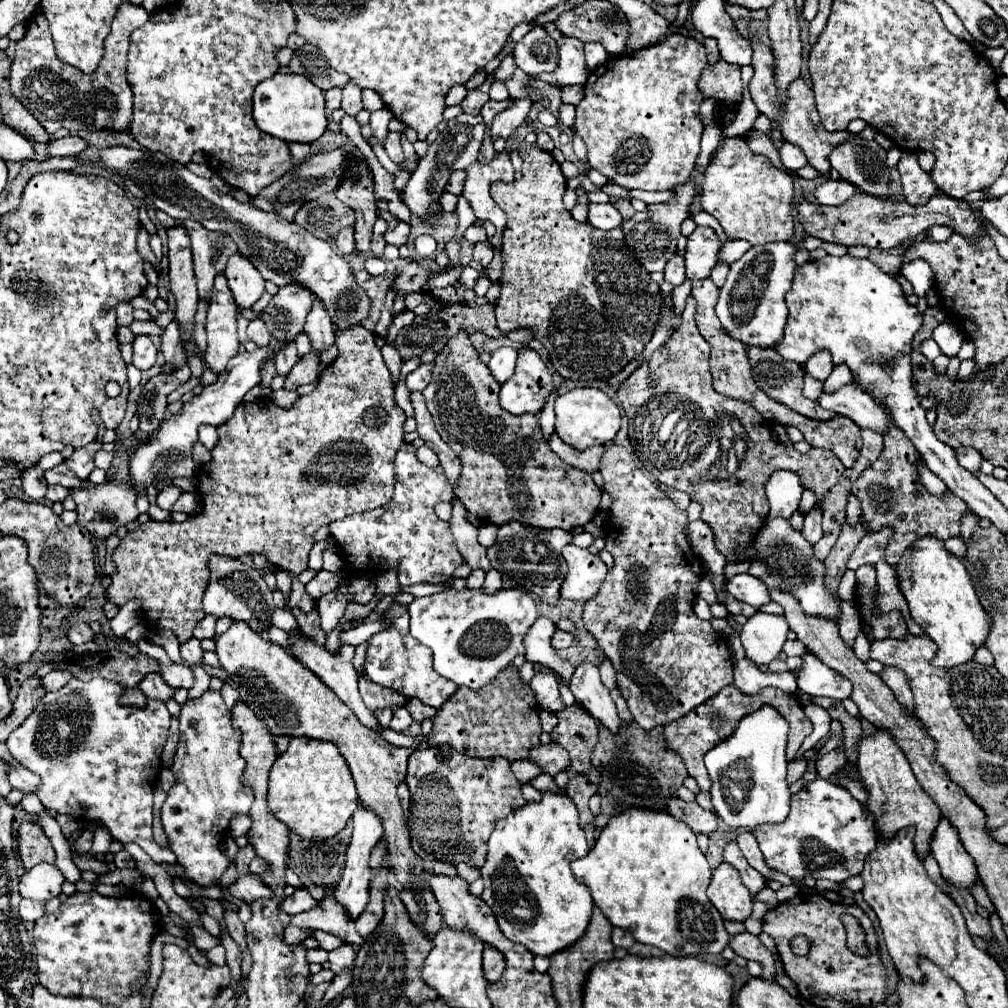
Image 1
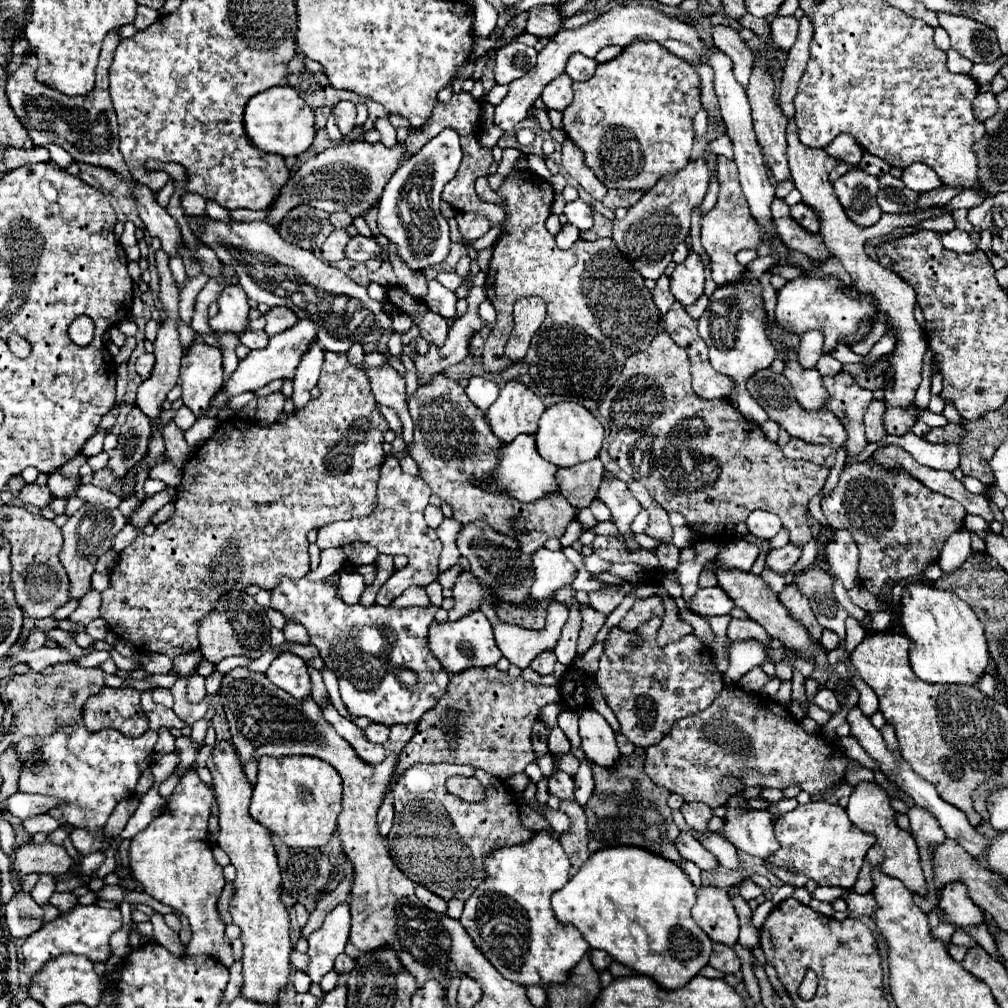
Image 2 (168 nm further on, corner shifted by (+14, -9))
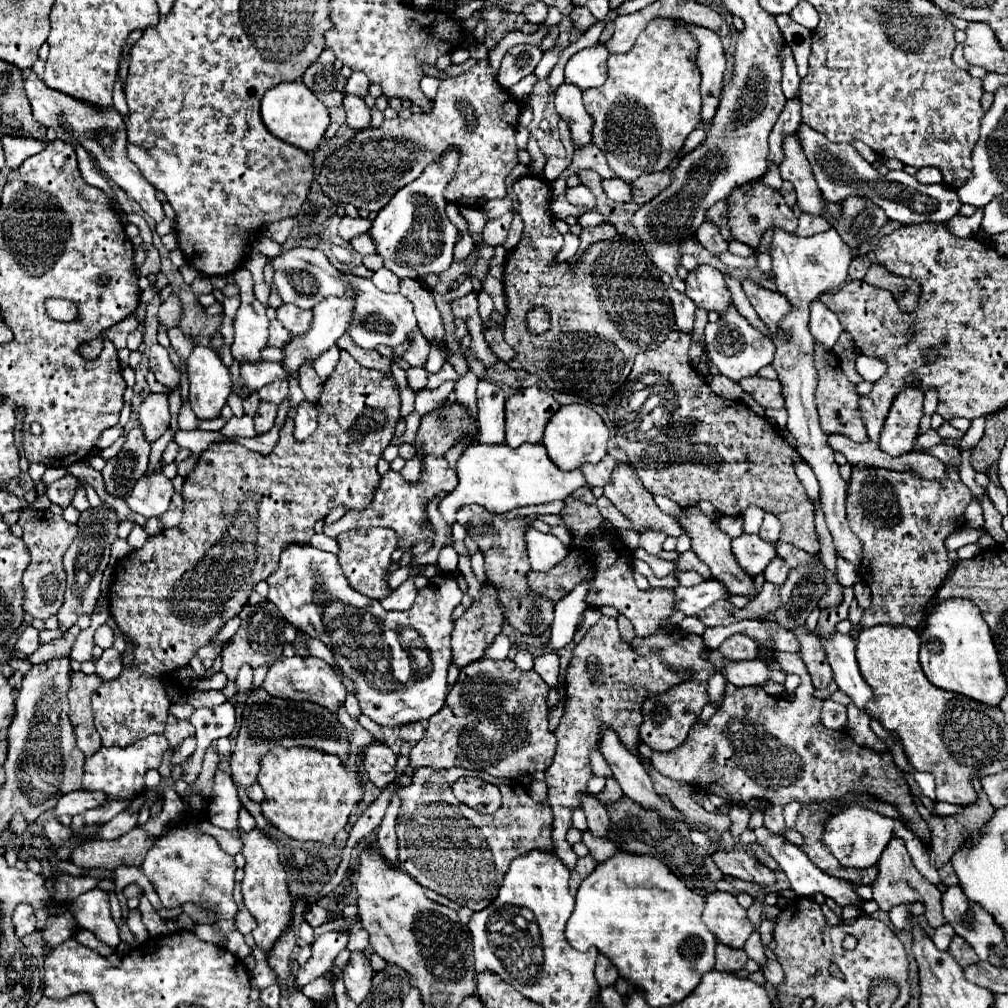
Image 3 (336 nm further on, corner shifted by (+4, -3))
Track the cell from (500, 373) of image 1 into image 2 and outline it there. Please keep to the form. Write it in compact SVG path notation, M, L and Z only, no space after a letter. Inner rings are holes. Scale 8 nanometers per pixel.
M474 376L474 378L470 378L466 394L480 410L486 412L488 406L498 398L498 390L500 390L500 386L496 380L490 380L484 376Z

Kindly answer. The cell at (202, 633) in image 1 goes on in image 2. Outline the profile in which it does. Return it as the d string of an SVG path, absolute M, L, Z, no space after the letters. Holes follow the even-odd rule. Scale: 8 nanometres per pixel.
M192 650L192 652L186 652L182 656L176 656L174 658L174 672L178 676L186 676L188 672L192 672L192 668L202 660L202 652L200 650Z

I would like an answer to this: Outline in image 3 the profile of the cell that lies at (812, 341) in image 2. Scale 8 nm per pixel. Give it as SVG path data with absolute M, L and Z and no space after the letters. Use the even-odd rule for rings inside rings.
M820 300L810 304L810 332L816 342L822 342L826 348L832 348L842 332L842 326L832 310L828 310Z

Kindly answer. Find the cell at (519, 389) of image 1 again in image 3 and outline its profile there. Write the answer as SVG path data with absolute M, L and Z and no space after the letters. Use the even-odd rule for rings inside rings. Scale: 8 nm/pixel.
M538 386L512 394L506 402L506 444L518 448L524 442L538 444L550 416L560 404Z

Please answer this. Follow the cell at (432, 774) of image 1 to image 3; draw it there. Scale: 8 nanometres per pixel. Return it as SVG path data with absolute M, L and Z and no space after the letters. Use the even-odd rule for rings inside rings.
M418 768L412 774L412 784L398 790L402 800L396 820L398 834L398 858L400 866L424 888L430 888L452 902L480 902L494 900L498 886L516 856L530 850L554 852L552 844L552 820L548 802L534 802L526 788L516 780L498 780L484 774L486 782L492 782L502 792L502 806L496 814L486 816L464 804L452 794L452 784L460 776L478 776L464 768Z

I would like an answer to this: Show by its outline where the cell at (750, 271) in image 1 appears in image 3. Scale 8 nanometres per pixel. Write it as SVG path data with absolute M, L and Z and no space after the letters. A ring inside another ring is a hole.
M730 308L726 316L718 318L714 324L706 324L706 348L712 364L720 370L720 374L734 382L746 376L754 376L762 366L768 366L774 358L772 340L754 330L736 308Z

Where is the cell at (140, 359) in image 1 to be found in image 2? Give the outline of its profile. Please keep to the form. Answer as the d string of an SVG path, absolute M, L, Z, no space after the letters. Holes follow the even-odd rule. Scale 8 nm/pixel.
M142 354L142 356L136 358L136 372L138 372L142 378L148 378L148 376L150 376L152 366L154 366L154 356L152 356L152 354Z

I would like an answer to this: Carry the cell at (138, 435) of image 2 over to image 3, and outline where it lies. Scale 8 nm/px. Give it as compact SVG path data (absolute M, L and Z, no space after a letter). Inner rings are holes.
M134 424L134 428L126 432L122 450L114 458L106 460L106 466L100 472L106 484L106 492L118 498L126 498L126 494L130 494L134 488L134 482L146 474L148 454L150 442L144 440L140 424Z

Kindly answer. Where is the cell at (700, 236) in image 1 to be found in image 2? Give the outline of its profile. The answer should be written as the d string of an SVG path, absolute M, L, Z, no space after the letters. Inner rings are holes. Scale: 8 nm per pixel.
M690 248L686 260L682 264L676 264L670 278L670 290L674 298L684 306L694 304L696 298L704 292L704 266L700 256Z

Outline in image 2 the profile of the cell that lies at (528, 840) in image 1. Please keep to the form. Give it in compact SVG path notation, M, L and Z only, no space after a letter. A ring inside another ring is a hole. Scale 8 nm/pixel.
M536 830L532 834L532 840L526 840L524 844L514 844L512 848L496 848L488 854L490 856L484 858L486 878L482 880L480 888L476 888L476 892L466 900L460 922L472 936L474 944L482 950L482 954L494 964L494 968L504 978L518 982L522 986L528 984L546 986L548 982L564 982L568 972L586 954L588 942L570 924L560 924L550 906L552 892L556 892L568 882L570 860L562 844L552 836L552 832Z

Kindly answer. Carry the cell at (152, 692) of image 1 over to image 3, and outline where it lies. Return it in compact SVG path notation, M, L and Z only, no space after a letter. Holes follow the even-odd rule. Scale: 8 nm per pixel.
M174 716L168 718L164 736L168 738L168 746L170 746L172 750L180 748L180 744L182 744L188 736L192 736L192 734L194 734L194 726L192 726L188 720L178 720L178 718L174 718Z

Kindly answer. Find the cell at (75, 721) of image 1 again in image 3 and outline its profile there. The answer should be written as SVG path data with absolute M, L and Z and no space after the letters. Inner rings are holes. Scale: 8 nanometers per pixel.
M152 734L136 744L130 744L126 748L112 746L112 748L100 748L94 756L86 758L84 766L84 790L102 790L108 794L108 800L130 800L142 794L144 786L144 774L148 770L158 770L162 764L162 756L168 750L168 742L164 734Z

